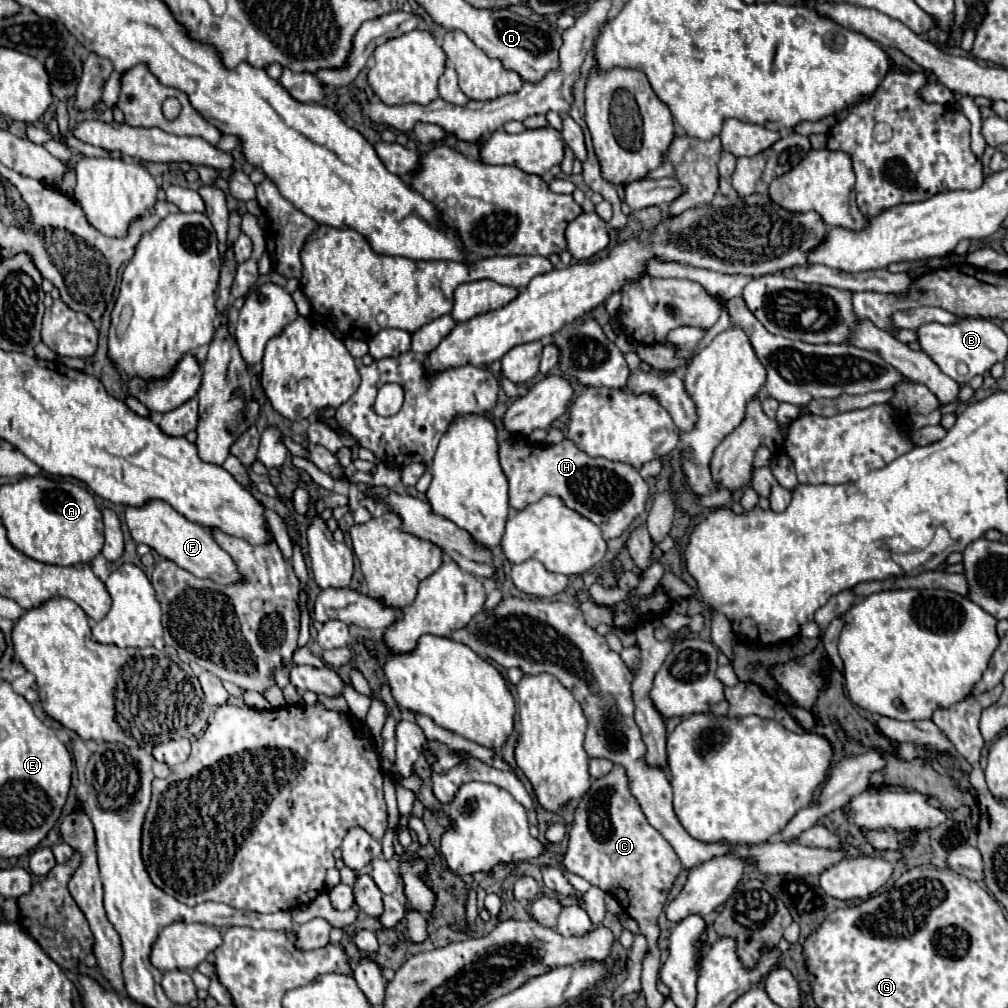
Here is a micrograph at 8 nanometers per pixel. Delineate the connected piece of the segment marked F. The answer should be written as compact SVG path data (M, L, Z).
M150 501L146 507L128 507L126 509L126 525L136 543L144 543L152 547L158 555L174 561L178 567L190 571L196 577L212 579L220 585L232 585L242 581L242 573L232 557L214 541L212 533L198 523L190 523L184 515L172 509L166 501Z

